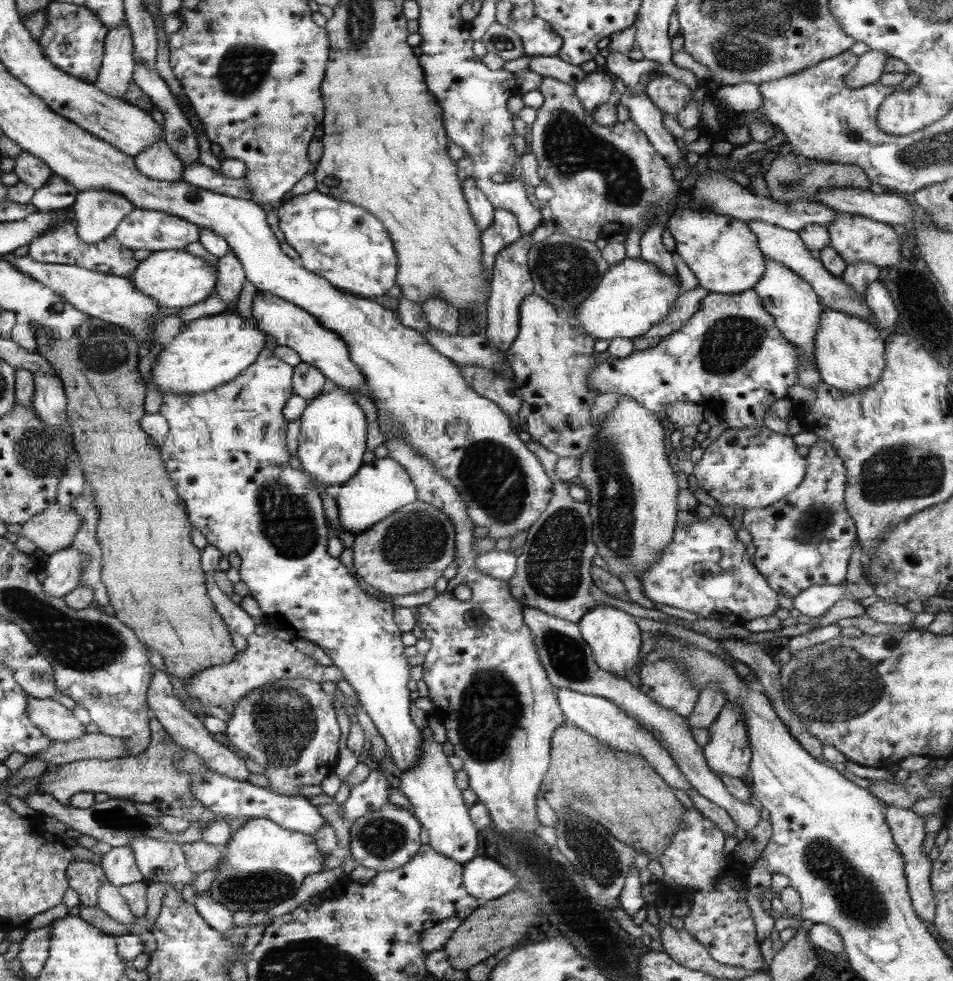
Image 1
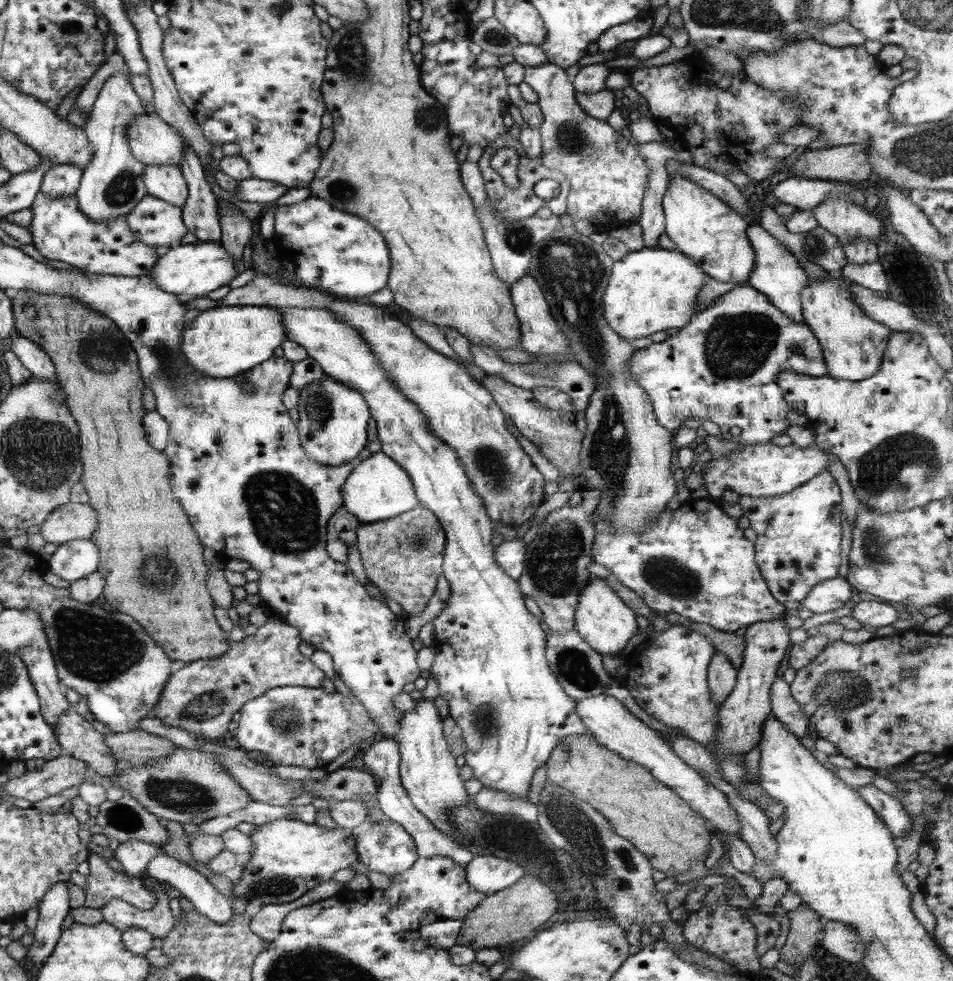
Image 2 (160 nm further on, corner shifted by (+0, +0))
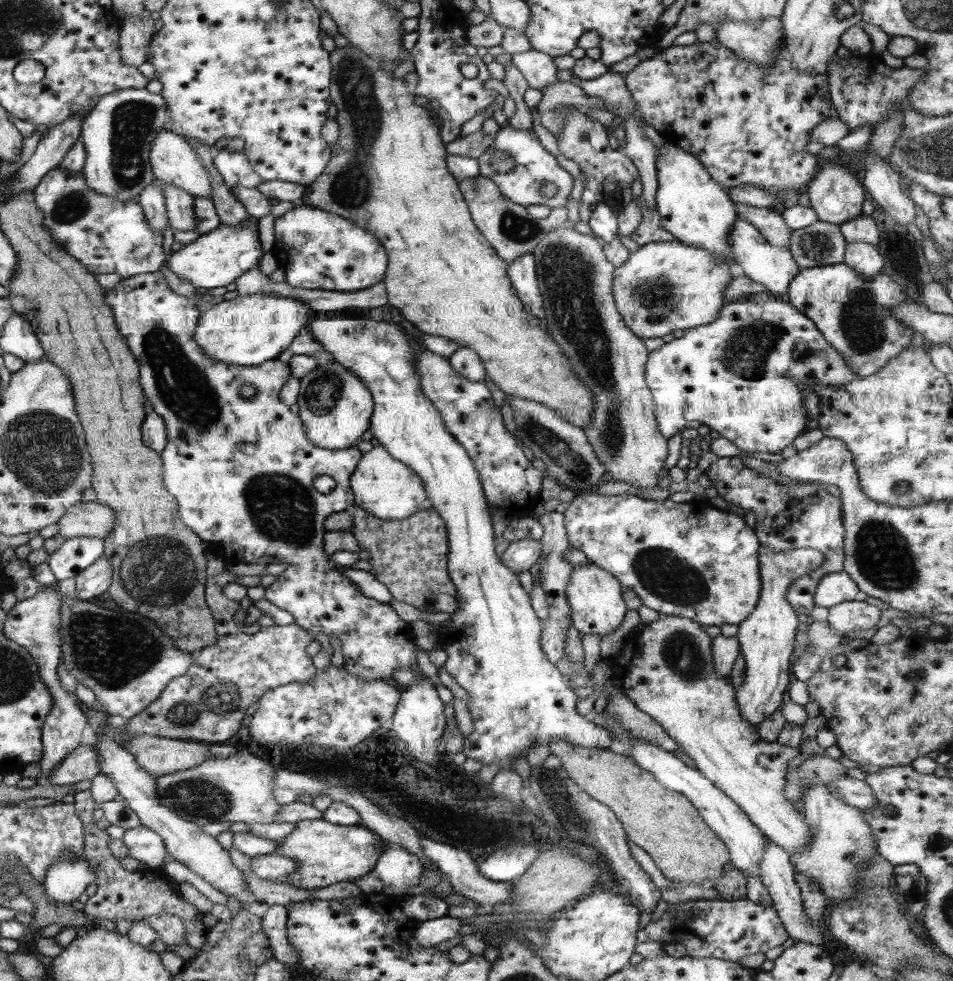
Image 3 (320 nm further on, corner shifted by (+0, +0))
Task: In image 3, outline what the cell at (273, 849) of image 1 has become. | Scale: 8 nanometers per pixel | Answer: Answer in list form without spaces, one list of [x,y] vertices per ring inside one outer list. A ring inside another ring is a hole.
[[[301,820],[296,829],[280,839],[276,854],[296,860],[296,873],[288,875],[285,884],[304,889],[320,889],[332,884],[349,881],[352,883],[368,873],[372,873],[376,860],[380,857],[383,840],[369,827],[358,825],[335,825],[320,820]]]

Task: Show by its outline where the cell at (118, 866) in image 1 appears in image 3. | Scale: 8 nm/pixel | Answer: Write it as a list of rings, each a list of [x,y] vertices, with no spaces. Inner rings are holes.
[[[144,825],[128,829],[121,839],[127,846],[128,856],[148,868],[160,867],[167,857],[162,837]]]

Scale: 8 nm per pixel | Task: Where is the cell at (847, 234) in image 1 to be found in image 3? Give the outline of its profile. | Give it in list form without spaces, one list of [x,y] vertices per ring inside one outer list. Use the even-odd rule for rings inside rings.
[[[828,162],[815,175],[816,178],[808,185],[810,206],[817,212],[821,221],[840,226],[843,222],[848,222],[862,212],[864,202],[864,187],[854,176],[854,172],[848,167],[838,164],[838,162]]]

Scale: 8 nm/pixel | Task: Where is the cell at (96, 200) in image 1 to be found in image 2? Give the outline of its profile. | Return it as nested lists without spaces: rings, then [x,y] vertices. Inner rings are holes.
[[[128,70],[115,72],[100,89],[83,129],[94,146],[94,156],[85,166],[75,197],[84,214],[94,222],[126,216],[148,193],[143,179],[145,164],[131,150],[127,126],[137,114],[152,113],[134,89]]]

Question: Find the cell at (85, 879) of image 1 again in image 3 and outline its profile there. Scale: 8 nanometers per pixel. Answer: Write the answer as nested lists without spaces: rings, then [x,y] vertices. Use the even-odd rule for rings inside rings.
[[[82,790],[73,793],[74,803],[79,817],[86,826],[86,844],[84,844],[84,857],[91,864],[91,869],[96,873],[96,883],[98,890],[94,896],[84,898],[84,909],[82,912],[88,919],[96,919],[96,924],[106,923],[110,926],[114,921],[120,919],[130,919],[132,922],[143,920],[157,914],[173,914],[184,920],[198,917],[198,907],[184,900],[179,893],[179,886],[173,884],[164,871],[148,868],[145,871],[128,872],[120,865],[120,859],[112,856],[109,847],[110,835],[106,829],[96,827],[96,820],[92,817],[96,801],[93,800],[91,792]]]

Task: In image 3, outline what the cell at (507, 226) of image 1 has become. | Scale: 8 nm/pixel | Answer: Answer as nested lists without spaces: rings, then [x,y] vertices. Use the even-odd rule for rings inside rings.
[[[507,125],[500,128],[495,135],[494,142],[477,159],[479,160],[480,176],[494,182],[506,198],[523,207],[530,204],[546,204],[551,209],[564,207],[572,190],[574,178],[563,167],[560,167],[556,157],[542,146],[533,128],[516,130],[516,128]],[[495,150],[505,150],[513,158],[513,167],[510,172],[494,172],[492,170],[491,160],[493,160]],[[544,183],[555,184],[557,191],[551,197],[545,197],[539,191]]]

